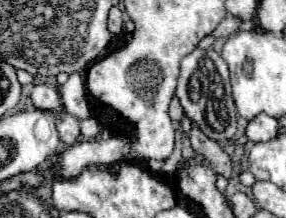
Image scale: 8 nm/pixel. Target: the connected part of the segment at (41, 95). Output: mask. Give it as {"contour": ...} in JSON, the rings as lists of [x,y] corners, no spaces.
{"contour":[[[43,83],[35,85],[31,99],[37,109],[51,111],[57,121],[61,119],[61,97],[59,97],[59,91],[55,85],[43,85]]]}

